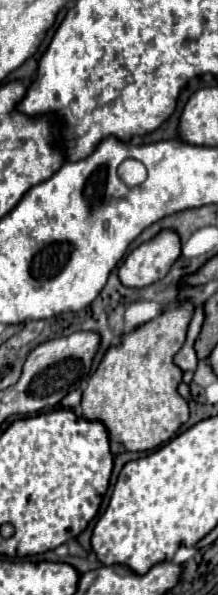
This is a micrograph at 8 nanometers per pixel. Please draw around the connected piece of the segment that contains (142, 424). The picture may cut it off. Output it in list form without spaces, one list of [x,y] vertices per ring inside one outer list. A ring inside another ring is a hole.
[[[183,300],[179,306],[123,334],[119,344],[105,352],[83,390],[83,416],[87,420],[101,420],[107,426],[109,438],[121,442],[131,452],[147,452],[163,446],[189,420],[189,404],[177,392],[183,370],[173,362],[173,356],[185,344],[193,312],[193,302]]]

